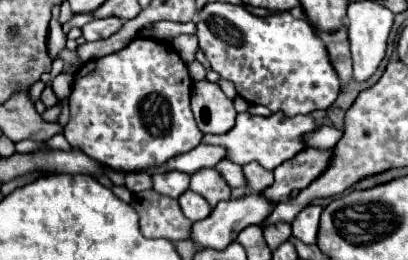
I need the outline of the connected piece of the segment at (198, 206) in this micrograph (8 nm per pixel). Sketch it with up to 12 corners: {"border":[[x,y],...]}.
{"border":[[194,191],[180,195],[184,215],[194,223],[212,213]]}

